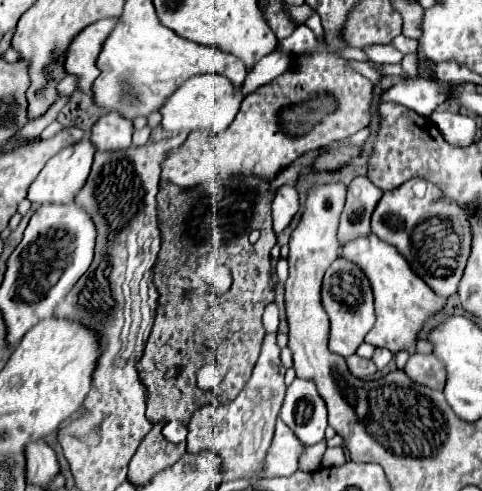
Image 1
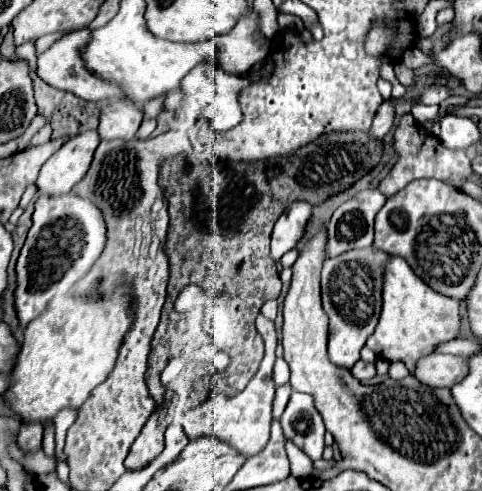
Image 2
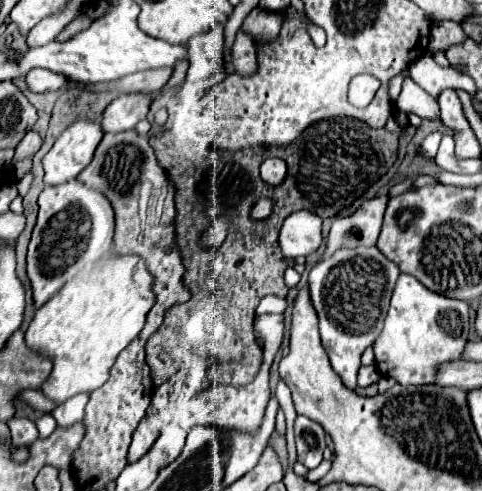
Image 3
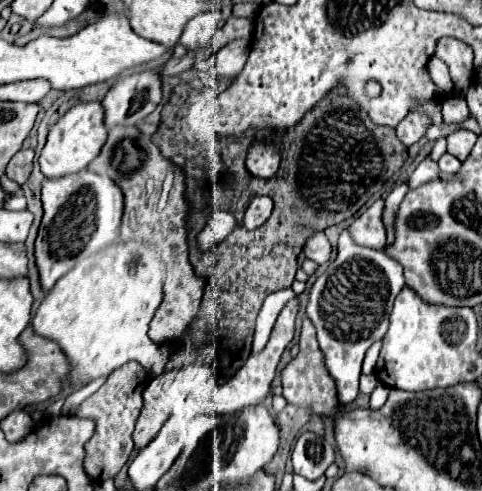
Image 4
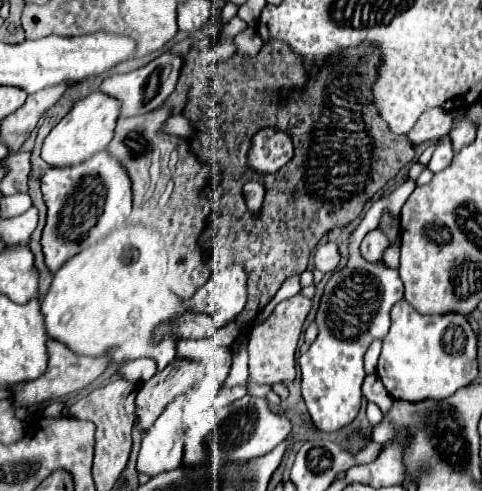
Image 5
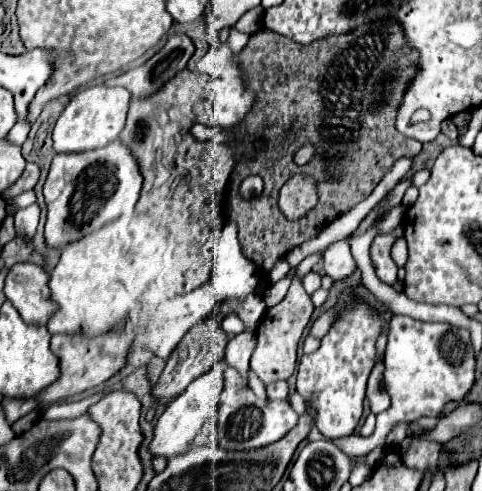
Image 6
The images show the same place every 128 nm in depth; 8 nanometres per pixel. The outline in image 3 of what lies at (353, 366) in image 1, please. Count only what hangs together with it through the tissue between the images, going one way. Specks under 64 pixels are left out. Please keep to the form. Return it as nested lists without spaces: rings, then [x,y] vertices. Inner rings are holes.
[[[362,366],[360,372],[358,372],[358,386],[366,388],[366,386],[378,382],[378,378],[380,378],[380,374],[378,374],[378,370],[374,366]]]

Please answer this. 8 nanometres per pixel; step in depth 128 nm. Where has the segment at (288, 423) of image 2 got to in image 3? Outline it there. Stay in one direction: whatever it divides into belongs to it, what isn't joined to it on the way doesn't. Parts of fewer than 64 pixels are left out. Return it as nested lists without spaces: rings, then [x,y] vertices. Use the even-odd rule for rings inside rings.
[[[298,416],[294,424],[294,434],[296,434],[298,462],[302,462],[308,470],[316,468],[322,462],[322,454],[326,448],[322,426],[306,416]]]

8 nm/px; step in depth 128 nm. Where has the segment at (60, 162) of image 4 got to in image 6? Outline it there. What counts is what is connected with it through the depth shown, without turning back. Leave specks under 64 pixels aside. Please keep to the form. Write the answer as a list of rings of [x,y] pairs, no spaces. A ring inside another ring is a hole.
[[[104,84],[84,88],[72,96],[68,106],[62,110],[56,126],[54,126],[54,150],[60,152],[86,152],[94,148],[102,148],[118,138],[126,124],[130,92],[126,88],[108,88]]]

